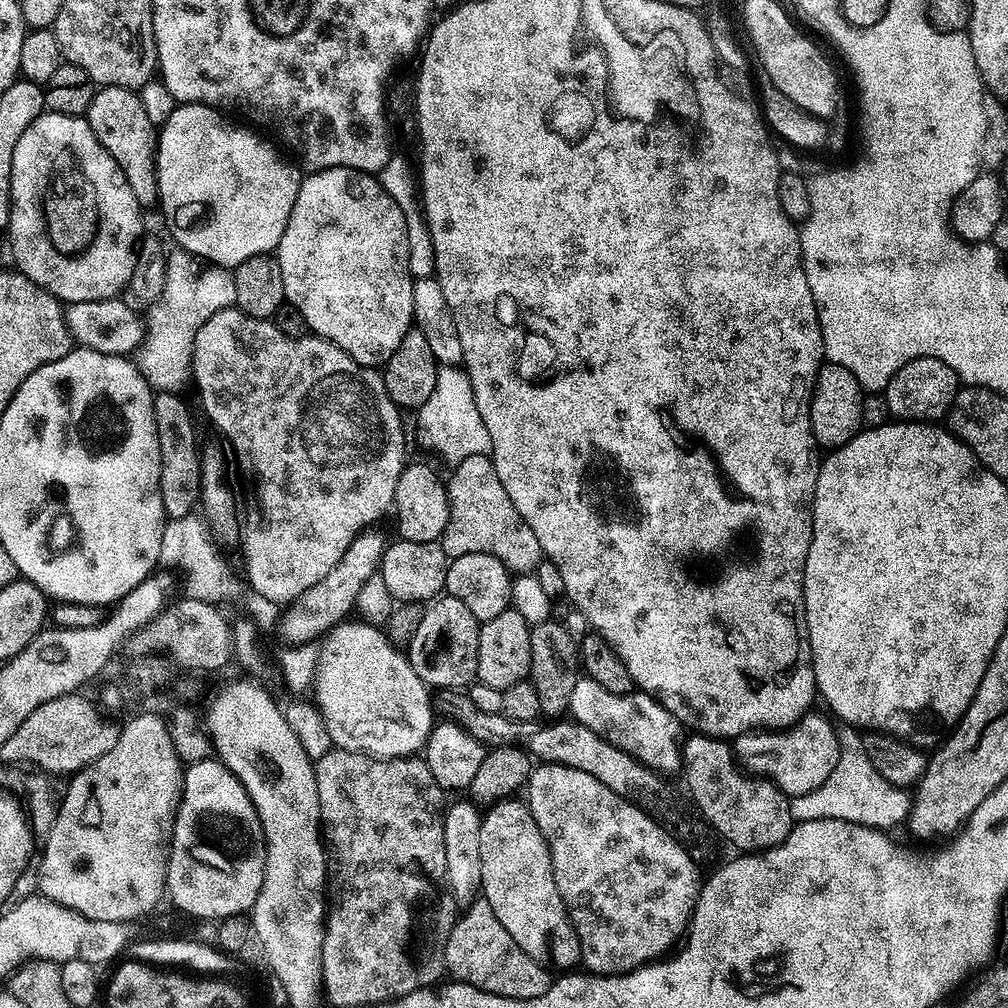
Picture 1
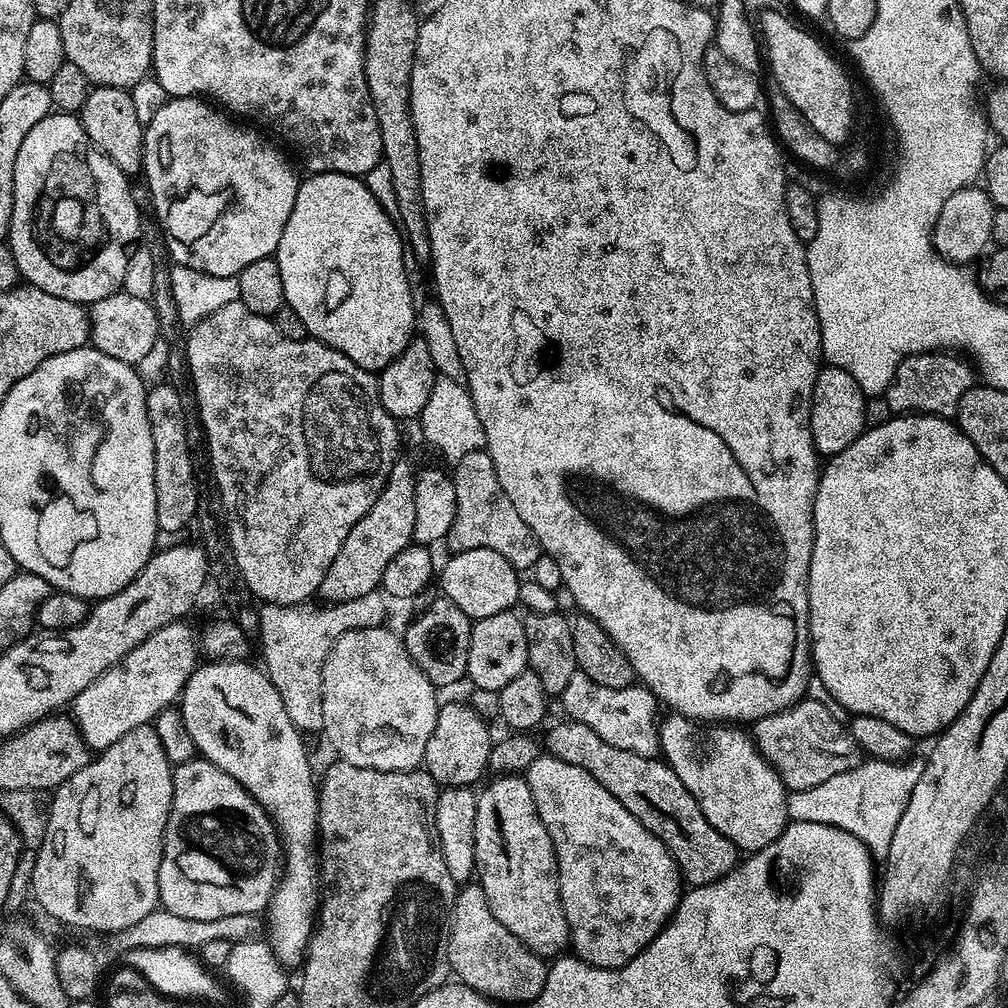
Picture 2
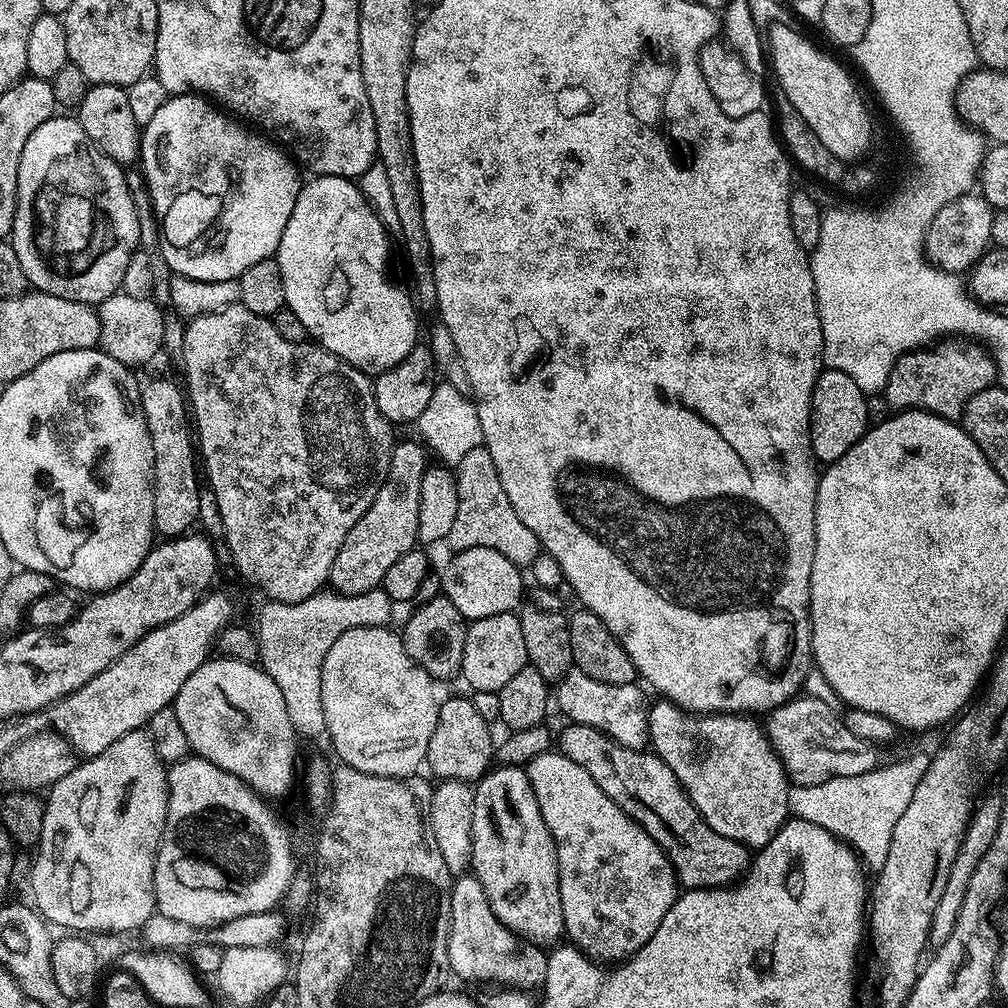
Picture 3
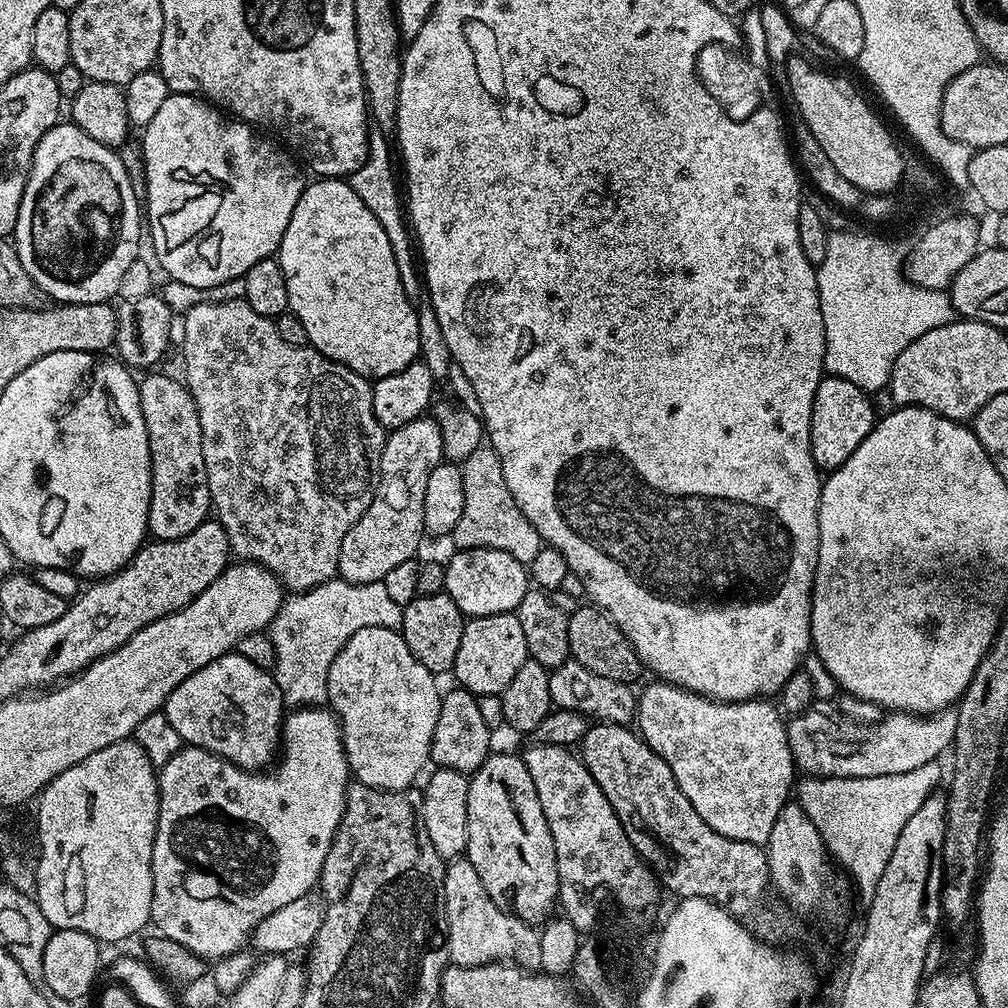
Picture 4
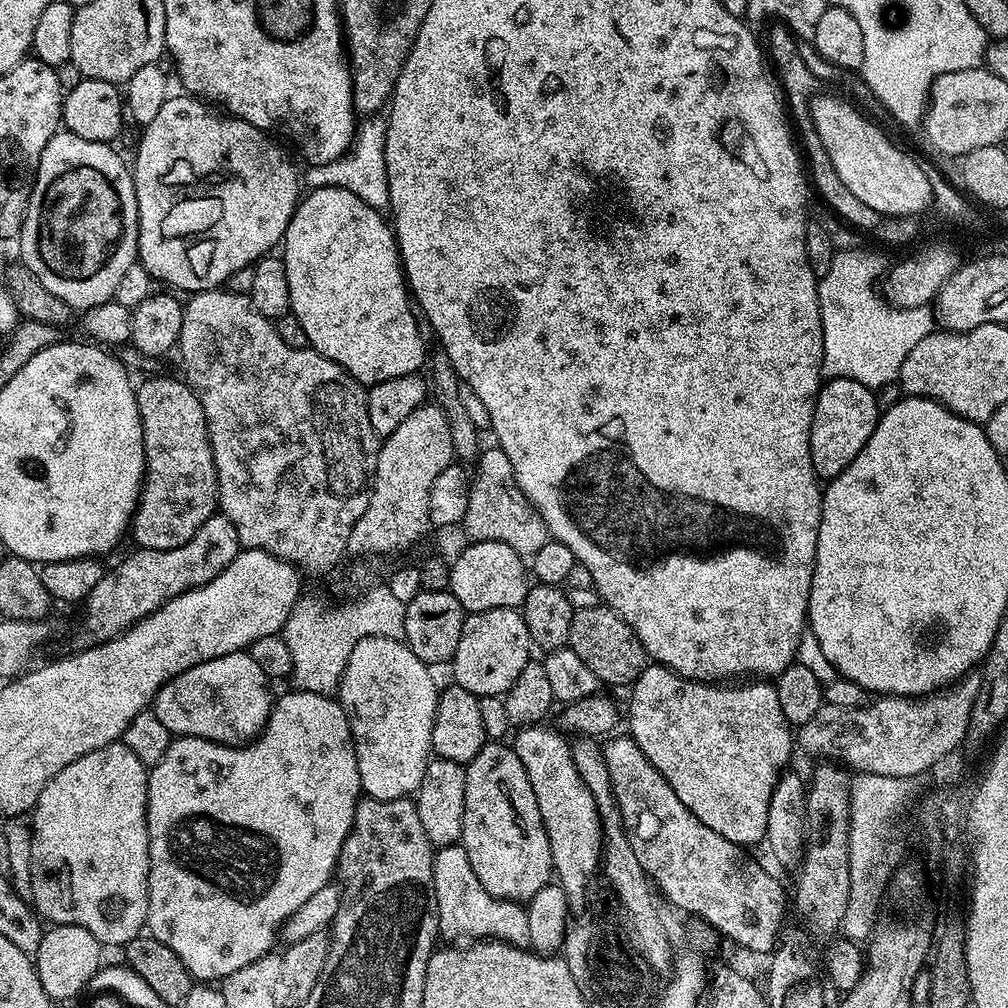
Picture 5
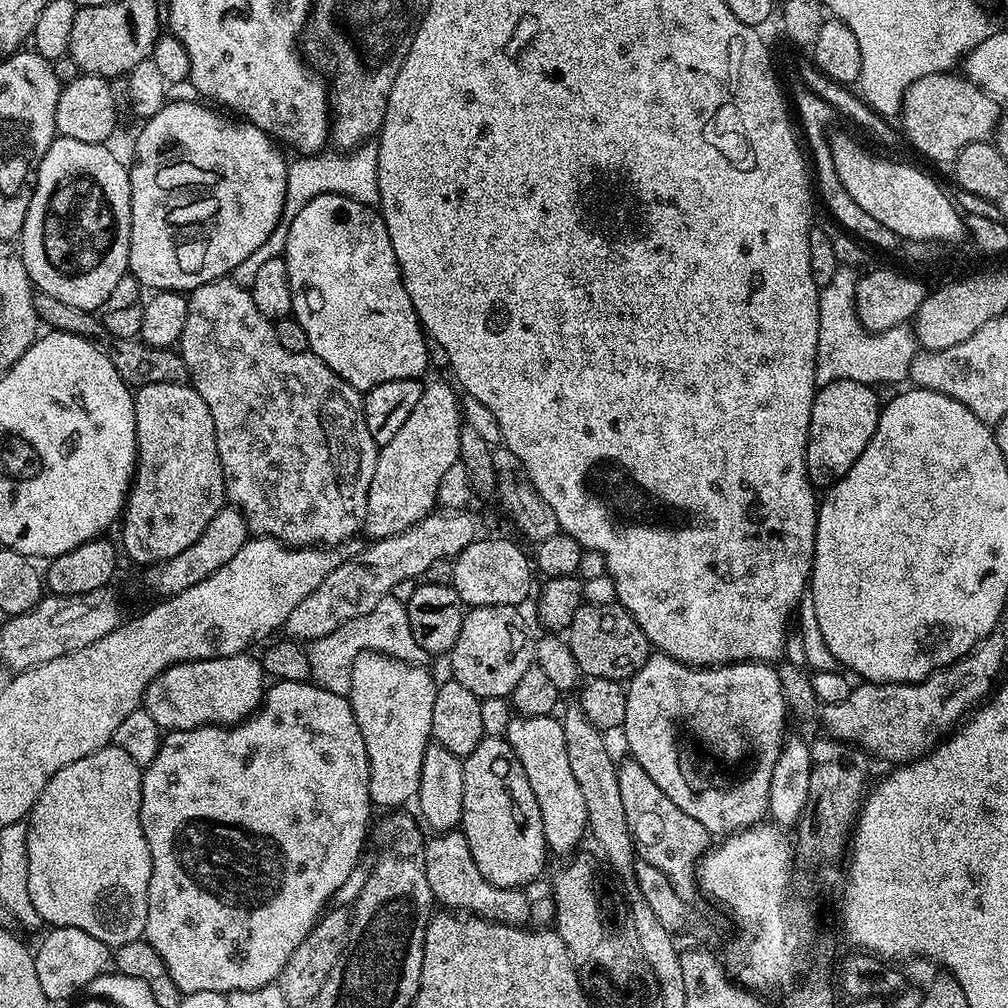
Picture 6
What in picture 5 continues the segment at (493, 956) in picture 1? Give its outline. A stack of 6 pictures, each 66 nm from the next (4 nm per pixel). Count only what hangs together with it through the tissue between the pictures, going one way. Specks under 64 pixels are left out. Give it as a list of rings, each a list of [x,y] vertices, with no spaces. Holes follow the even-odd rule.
[[[459,843],[451,844],[450,846],[446,846],[445,848],[438,848],[435,849],[432,861],[434,862],[434,894],[436,895],[436,909],[438,910],[438,918],[440,919],[440,936],[446,938],[446,936],[449,936],[449,941],[452,942],[460,942],[463,940],[460,940],[463,938],[463,936],[469,936],[467,939],[472,942],[479,942],[481,940],[503,940],[505,944],[513,944],[515,948],[528,948],[530,945],[530,922],[528,921],[528,910],[527,907],[523,903],[514,901],[514,900],[499,900],[498,898],[494,898],[494,894],[490,894],[486,890],[486,886],[482,886],[482,882],[478,882],[478,874],[474,874],[474,866],[470,866],[470,858],[466,858],[466,850],[463,846],[461,846]]]

